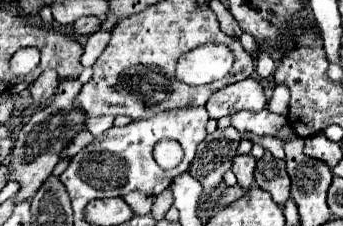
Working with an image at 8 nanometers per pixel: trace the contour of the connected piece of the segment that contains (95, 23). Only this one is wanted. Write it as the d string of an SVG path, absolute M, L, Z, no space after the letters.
M83 16L73 24L73 32L81 34L81 36L83 34L93 34L93 32L99 30L99 26L101 26L101 20L97 16Z

